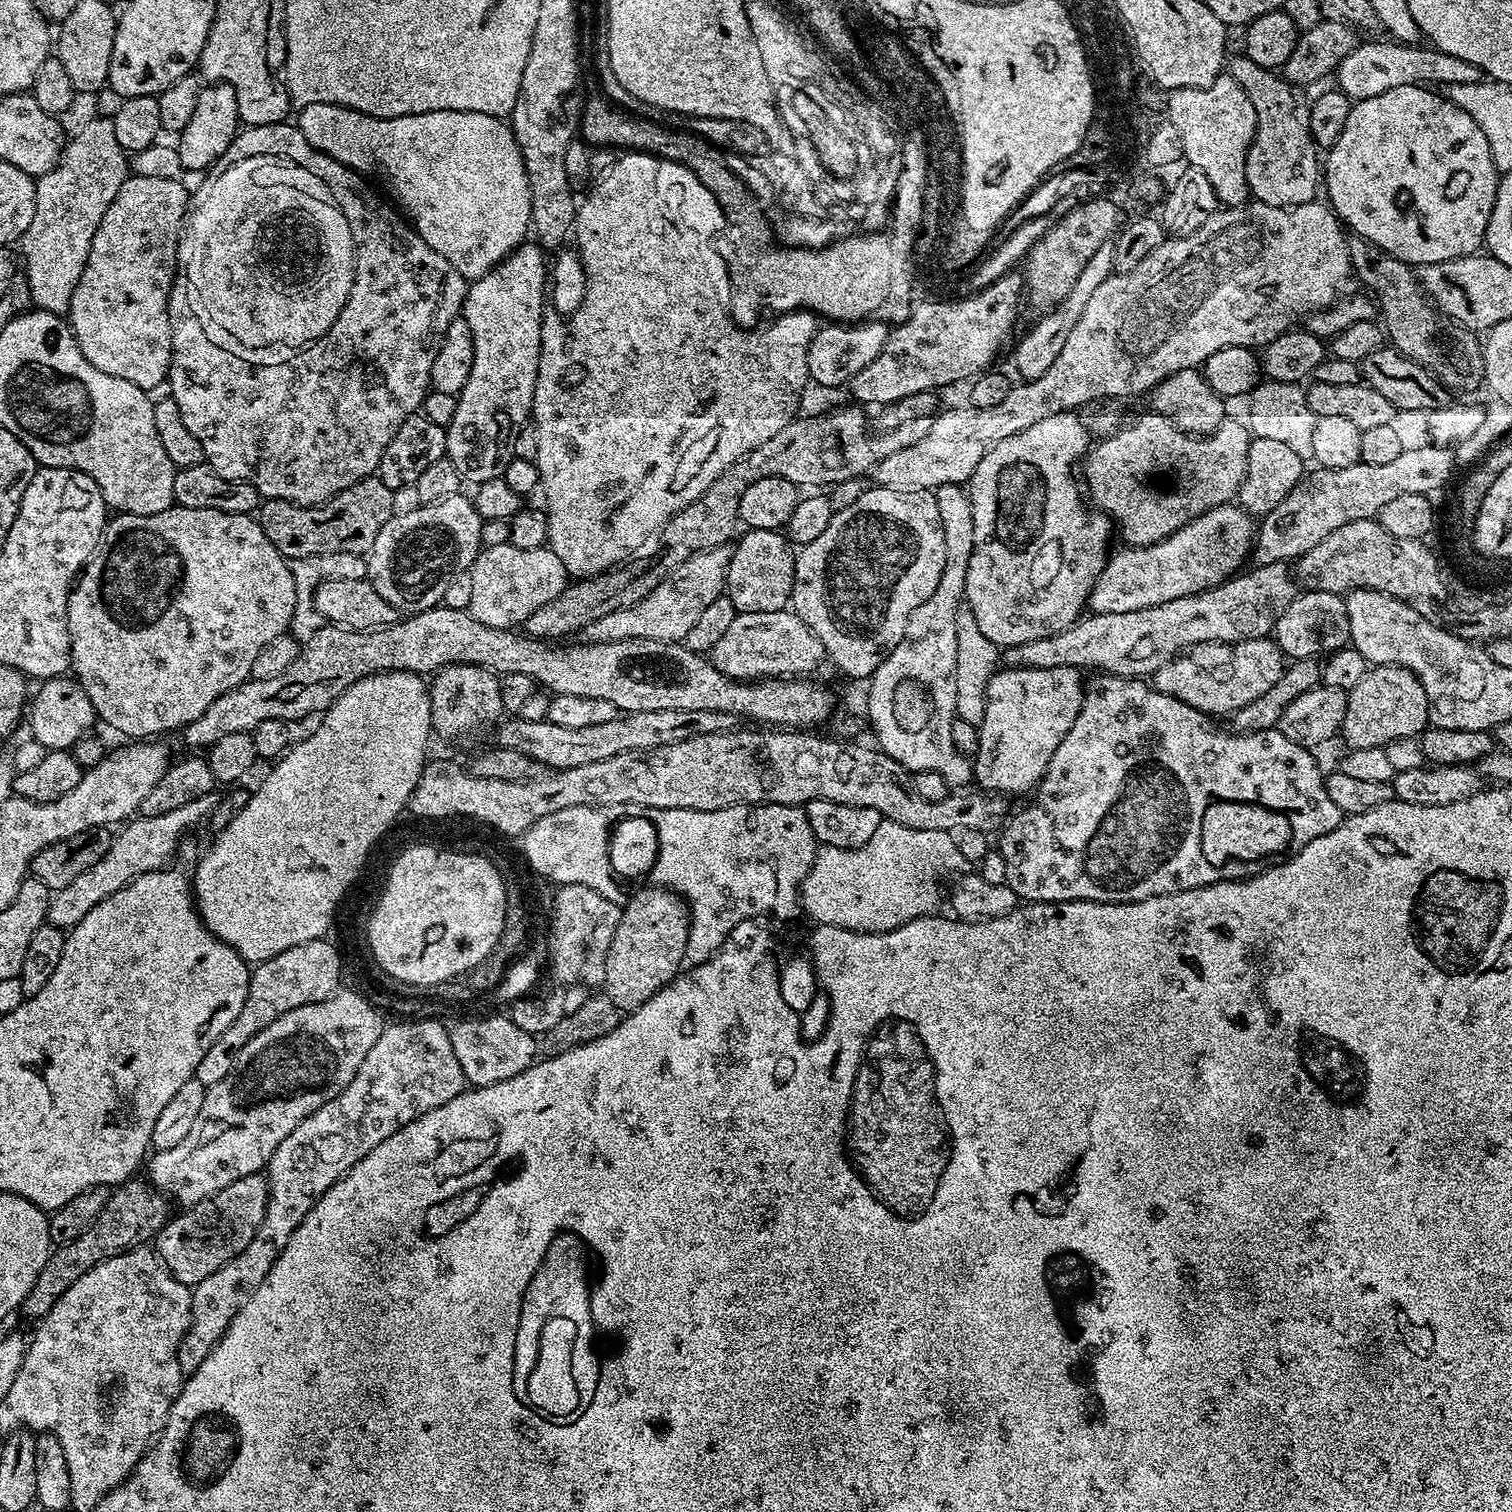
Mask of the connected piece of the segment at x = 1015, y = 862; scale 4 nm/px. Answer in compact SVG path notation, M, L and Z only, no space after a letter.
M1107 674L1093 677L1092 681L1089 679L1084 685L1078 718L1074 718L1074 726L1066 730L1066 738L1058 742L1058 750L1054 750L1054 758L1050 758L1046 774L1034 789L1033 800L1005 823L998 836L998 851L1002 854L1002 862L1006 862L1006 884L1021 901L1061 904L1071 900L1089 900L1129 904L1155 896L1169 896L1182 890L1194 890L1220 880L1247 880L1257 872L1286 862L1298 854L1302 846L1310 846L1314 838L1330 834L1330 830L1342 822L1338 806L1334 806L1330 794L1326 794L1325 773L1320 772L1319 762L1312 757L1315 755L1298 742L1290 742L1290 738L1286 738L1279 727L1268 728L1264 732L1223 732L1212 725L1215 724L1213 717L1207 712L1194 710L1194 706L1182 702L1177 696L1157 692L1143 679Z

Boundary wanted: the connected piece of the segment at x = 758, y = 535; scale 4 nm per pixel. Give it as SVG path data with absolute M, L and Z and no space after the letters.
M750 528L743 534L745 536L741 535L732 548L732 557L724 579L724 592L730 602L734 602L737 613L785 611L792 598L796 577L797 553L793 545L780 530Z

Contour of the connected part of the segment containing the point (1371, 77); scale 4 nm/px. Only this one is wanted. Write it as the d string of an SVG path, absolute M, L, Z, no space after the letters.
M1374 40L1359 43L1339 64L1336 71L1336 84L1339 91L1346 93L1354 102L1374 98L1397 86L1414 84L1466 85L1484 78L1480 68L1464 62L1431 46L1402 44L1393 40Z

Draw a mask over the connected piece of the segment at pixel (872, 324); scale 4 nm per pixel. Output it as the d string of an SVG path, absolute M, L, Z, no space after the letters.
M876 318L869 319L867 322L832 322L824 327L821 327L812 337L808 347L809 381L813 385L821 384L824 388L836 388L839 384L847 385L854 374L858 374L866 366L870 366L870 362L874 362L874 358L878 358L890 331L889 325Z

